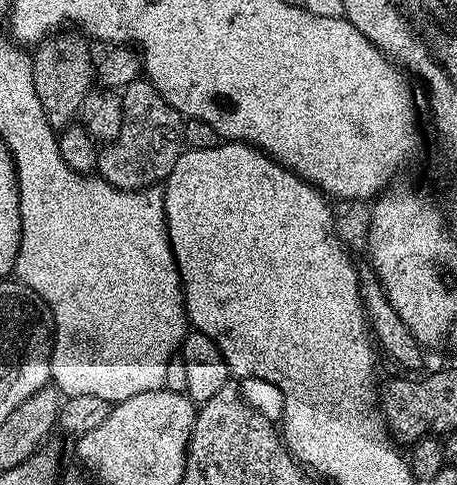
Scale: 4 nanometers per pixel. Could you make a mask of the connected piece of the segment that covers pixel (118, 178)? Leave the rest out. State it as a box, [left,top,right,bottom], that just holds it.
[99,77,187,191]

